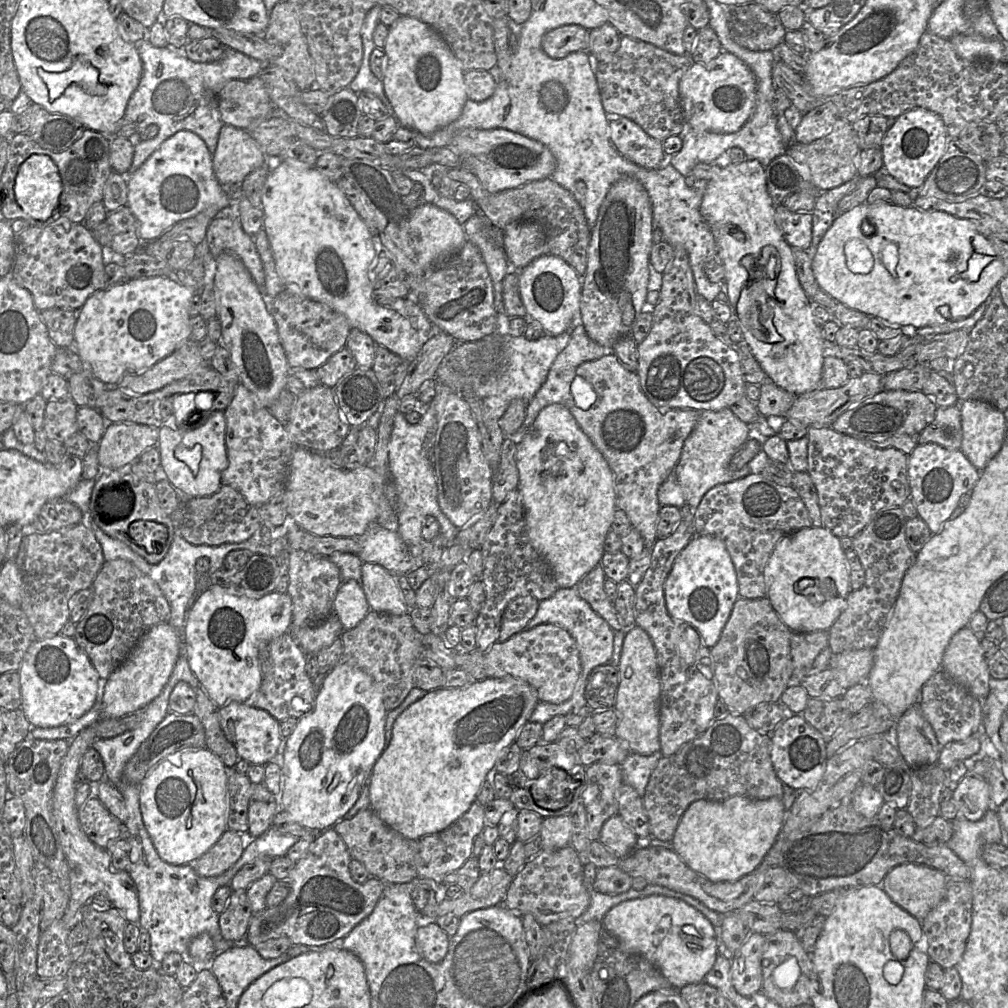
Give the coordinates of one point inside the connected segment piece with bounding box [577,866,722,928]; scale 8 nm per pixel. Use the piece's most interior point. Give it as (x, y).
(612, 885)

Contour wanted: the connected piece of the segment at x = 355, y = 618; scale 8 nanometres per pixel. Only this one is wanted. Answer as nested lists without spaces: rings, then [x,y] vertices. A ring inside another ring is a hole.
[[[355,580],[342,582],[333,603],[333,613],[339,618],[344,630],[357,626],[369,611],[362,586]]]

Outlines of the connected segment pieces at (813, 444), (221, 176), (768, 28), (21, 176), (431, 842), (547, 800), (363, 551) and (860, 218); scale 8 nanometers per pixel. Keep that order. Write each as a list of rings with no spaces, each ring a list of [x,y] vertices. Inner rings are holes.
[[[831,427],[807,429],[807,462],[819,497],[823,526],[838,538],[854,538],[884,509],[902,507],[911,499],[908,456],[894,448],[867,446],[866,438],[856,438]]]
[[[224,124],[221,127],[218,143],[212,155],[214,174],[224,187],[236,188],[254,170],[267,165],[273,167],[278,158],[268,157],[248,131]]]
[[[756,2],[726,6],[731,38],[752,51],[773,50],[783,41],[786,29],[778,14]]]
[[[33,154],[20,165],[14,184],[15,199],[33,219],[45,221],[52,215],[62,189],[58,167],[49,156]]]
[[[474,802],[470,809],[448,828],[419,839],[417,878],[431,879],[439,884],[436,894],[437,903],[446,899],[446,885],[442,883],[445,876],[457,872],[472,857],[474,841],[486,826],[484,808],[478,802]]]
[[[552,767],[531,785],[531,792],[537,806],[557,811],[568,806],[581,781],[573,779],[565,770]]]
[[[373,524],[361,538],[357,556],[362,562],[376,563],[393,574],[407,574],[423,566],[400,538],[397,531],[390,531]]]
[[[865,202],[844,212],[833,221],[812,257],[812,271],[819,288],[845,306],[870,317],[886,320],[891,324],[921,328],[958,321],[970,316],[992,292],[996,292],[997,285],[1005,275],[1005,265],[990,240],[979,233],[976,225],[968,219],[957,218],[943,211],[924,211],[914,205],[901,207],[889,203],[868,204]],[[868,222],[874,227],[871,235],[863,232],[864,223],[866,226]]]

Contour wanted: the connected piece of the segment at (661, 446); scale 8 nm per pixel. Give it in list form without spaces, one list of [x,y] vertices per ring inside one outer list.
[[[613,352],[579,365],[571,384],[571,392],[573,399],[561,404],[568,408],[582,431],[604,456],[613,473],[616,506],[627,514],[633,528],[641,534],[645,549],[650,548],[657,540],[658,513],[661,507],[658,489],[674,472],[684,442],[695,428],[700,412],[692,409],[663,411],[654,406],[643,393],[638,374],[625,369]]]

